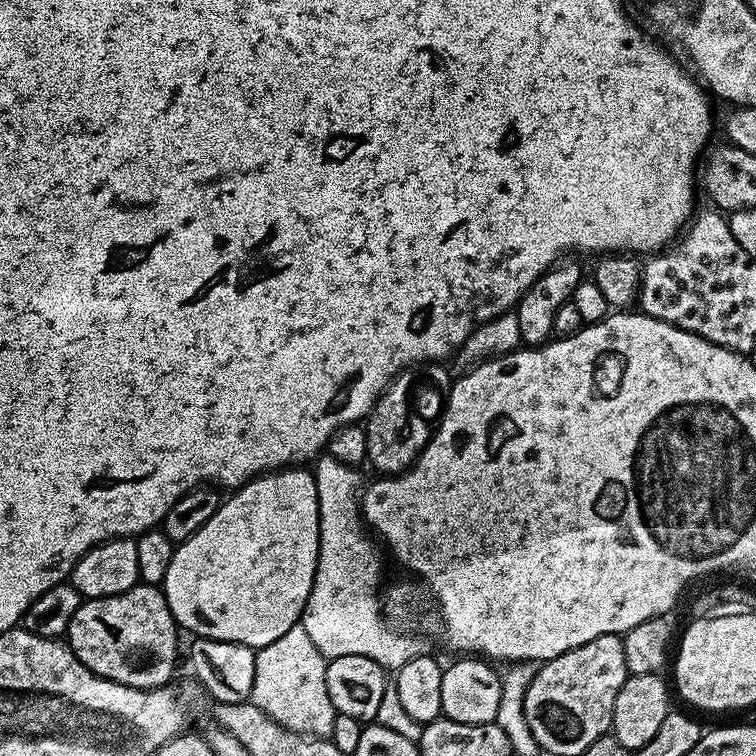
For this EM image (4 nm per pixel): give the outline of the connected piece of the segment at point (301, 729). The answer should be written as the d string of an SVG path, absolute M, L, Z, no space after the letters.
M296 625L270 646L257 649L254 686L250 702L291 732L326 738L338 715L326 688L327 659L308 637L303 625Z

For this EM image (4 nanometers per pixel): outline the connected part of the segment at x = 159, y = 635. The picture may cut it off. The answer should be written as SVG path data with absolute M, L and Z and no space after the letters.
M138 583L122 594L80 603L70 618L66 643L91 672L110 682L131 688L163 688L176 672L179 634L163 587Z

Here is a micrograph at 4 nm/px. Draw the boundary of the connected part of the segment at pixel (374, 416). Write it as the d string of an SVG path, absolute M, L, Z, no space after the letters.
M416 370L399 372L388 384L376 404L369 410L362 427L366 434L367 463L377 468L377 473L394 476L405 472L416 461L418 454L428 444L433 429L413 409L413 400L422 385Z

